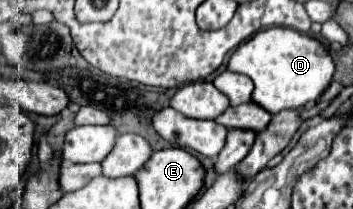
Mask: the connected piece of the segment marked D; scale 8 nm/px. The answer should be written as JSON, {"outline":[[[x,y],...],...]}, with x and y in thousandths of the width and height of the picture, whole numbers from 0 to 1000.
{"outline":[[[759,134],[737,144],[669,230],[646,297],[646,335],[708,364],[725,411],[714,478],[748,507],[765,545],[788,545],[799,526],[850,526],[867,488],[901,478],[941,392],[946,287],[907,191],[861,153]]]}

